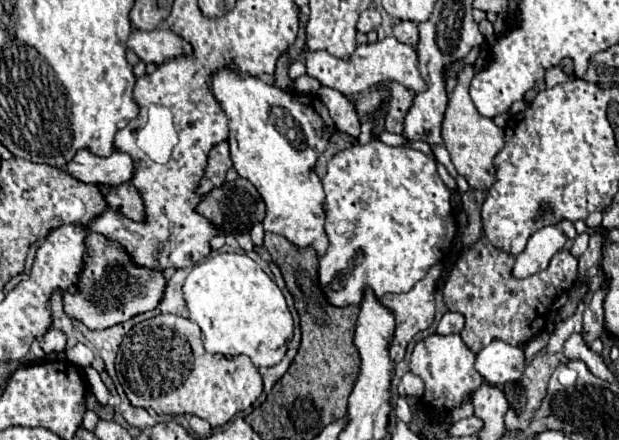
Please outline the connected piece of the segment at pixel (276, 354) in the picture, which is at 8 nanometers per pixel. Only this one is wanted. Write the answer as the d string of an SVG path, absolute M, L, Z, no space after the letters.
M214 254L202 264L196 264L184 282L184 300L190 310L190 320L202 330L202 344L208 352L224 356L246 354L258 368L274 366L284 358L294 330L288 304L276 282L246 254Z

